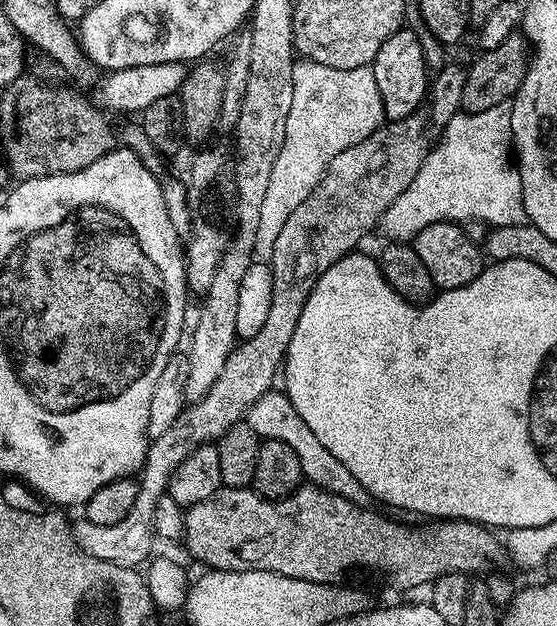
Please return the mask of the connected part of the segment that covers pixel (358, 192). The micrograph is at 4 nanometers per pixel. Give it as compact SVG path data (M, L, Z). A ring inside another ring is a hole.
M446 64L435 71L426 98L426 111L436 126L428 126L421 134L412 134L409 138L392 138L393 127L384 124L366 136L366 140L334 156L318 188L314 188L314 192L310 192L310 196L290 212L290 220L286 220L282 232L278 232L278 240L274 240L270 255L274 300L266 315L266 324L262 324L262 332L241 341L226 360L221 375L208 394L181 414L177 425L166 428L162 436L149 441L148 454L140 472L138 500L126 518L112 526L94 524L85 517L73 523L76 542L84 552L110 564L133 568L143 567L149 561L148 553L152 550L152 538L156 533L156 510L168 493L172 477L199 446L207 446L223 438L263 394L273 389L272 381L285 365L288 345L294 336L294 328L298 328L298 316L302 316L302 308L320 274L345 254L353 253L359 247L356 245L377 227L386 208L394 204L410 180L418 176L422 160L426 160L428 151L441 137L448 121L461 109L462 88L466 80L463 65Z

